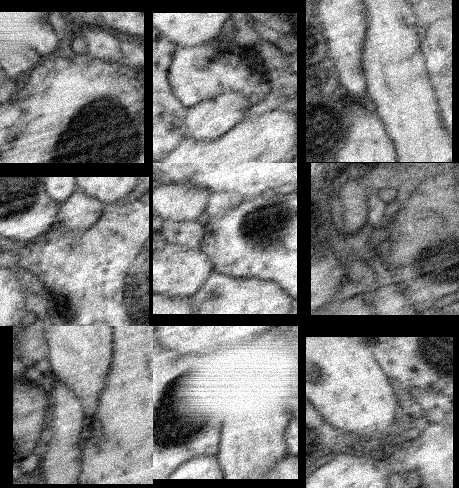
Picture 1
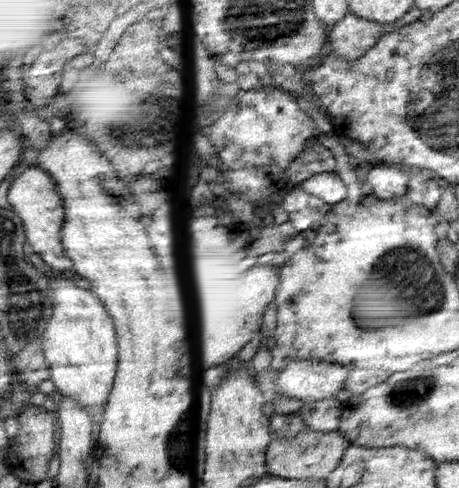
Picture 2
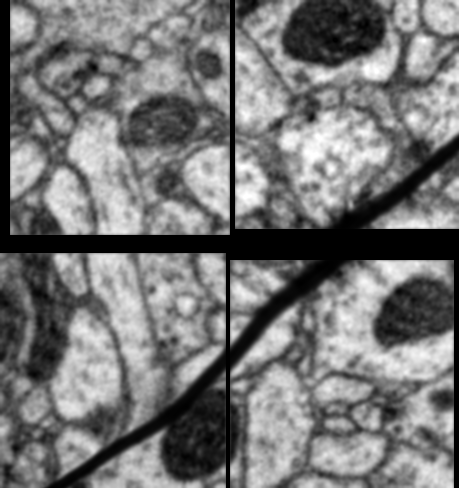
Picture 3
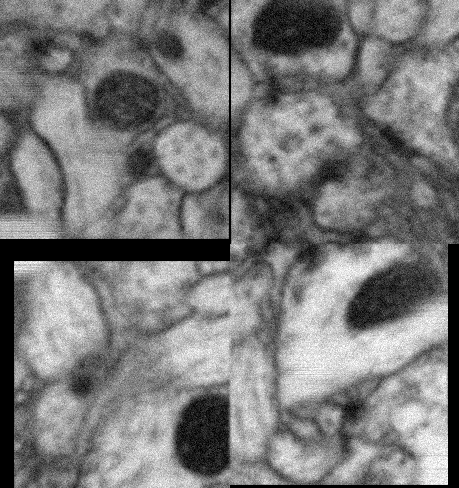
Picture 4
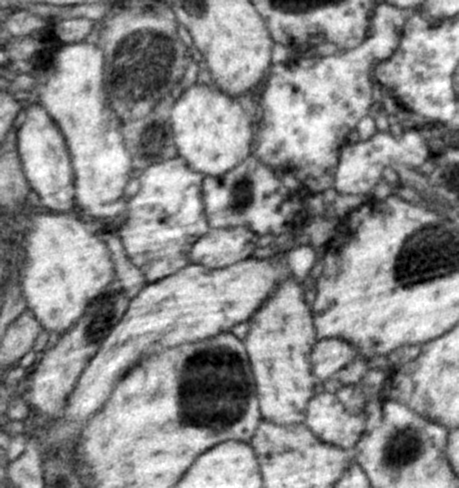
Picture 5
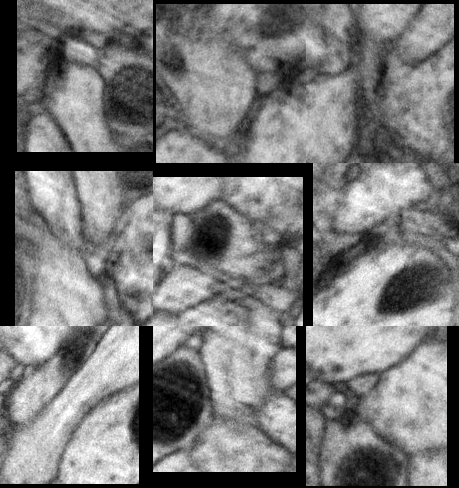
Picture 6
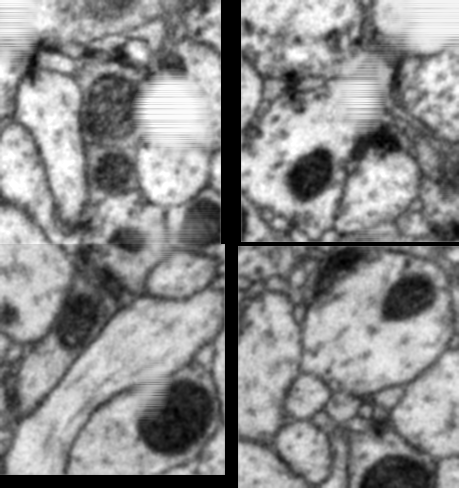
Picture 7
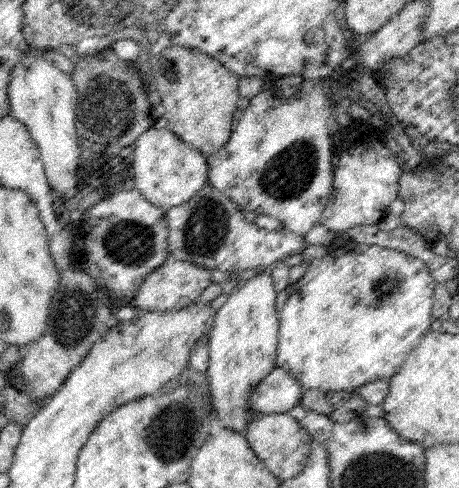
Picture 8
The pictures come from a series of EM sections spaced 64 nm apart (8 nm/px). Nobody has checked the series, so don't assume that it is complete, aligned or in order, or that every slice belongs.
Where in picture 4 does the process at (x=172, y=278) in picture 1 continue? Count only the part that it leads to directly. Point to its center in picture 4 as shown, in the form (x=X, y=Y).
(x=294, y=460)

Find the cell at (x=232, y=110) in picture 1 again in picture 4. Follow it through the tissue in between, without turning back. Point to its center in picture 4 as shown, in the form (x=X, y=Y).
(x=214, y=296)

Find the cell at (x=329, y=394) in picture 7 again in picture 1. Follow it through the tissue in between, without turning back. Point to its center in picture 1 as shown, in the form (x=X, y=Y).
(x=180, y=201)

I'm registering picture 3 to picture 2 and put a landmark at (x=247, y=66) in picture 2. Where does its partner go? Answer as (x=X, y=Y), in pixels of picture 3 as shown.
(x=319, y=83)

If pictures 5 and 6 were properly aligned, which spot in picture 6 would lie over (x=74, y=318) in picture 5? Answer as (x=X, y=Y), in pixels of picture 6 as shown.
(x=49, y=358)

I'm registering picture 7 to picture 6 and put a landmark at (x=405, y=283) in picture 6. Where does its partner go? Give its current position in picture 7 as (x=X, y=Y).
(x=405, y=291)

